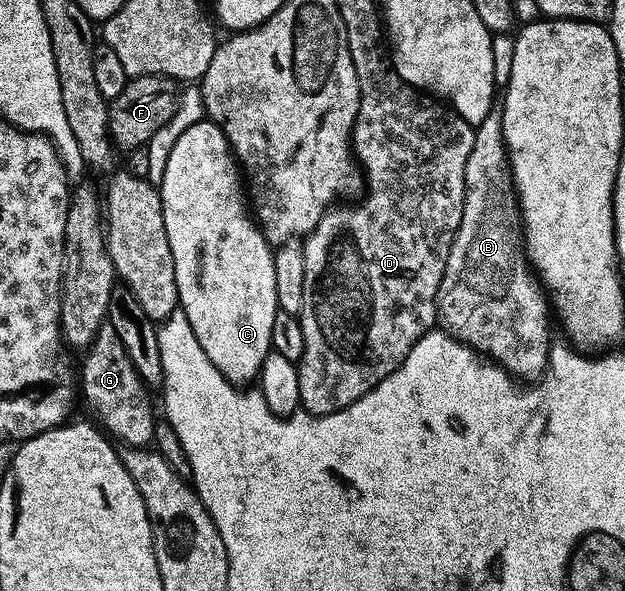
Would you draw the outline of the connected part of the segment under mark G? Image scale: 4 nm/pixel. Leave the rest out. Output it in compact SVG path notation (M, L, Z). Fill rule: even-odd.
M109 322L99 330L93 340L92 348L88 349L85 360L85 388L83 384L83 400L93 407L98 416L100 427L114 441L129 444L130 449L145 450L155 440L155 419L153 420L153 400L150 389L146 387L137 373L123 339Z

